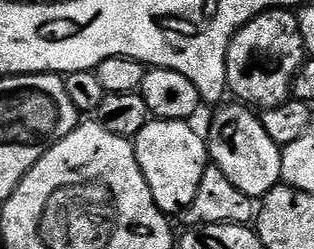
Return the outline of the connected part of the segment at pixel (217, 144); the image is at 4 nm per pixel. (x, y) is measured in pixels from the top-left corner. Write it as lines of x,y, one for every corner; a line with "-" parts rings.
239,102
231,103
225,103
213,111
217,112
213,114
212,125
209,126
208,132
206,131
206,143
211,163
216,164
218,170
222,170
222,174
226,174
226,178
230,178
230,182
234,182
234,186
238,186
238,190
242,190
242,194
253,198
263,198
269,190
281,183
281,145
276,144
274,138
270,138
270,134
266,134
266,130
262,130
260,117
253,109

